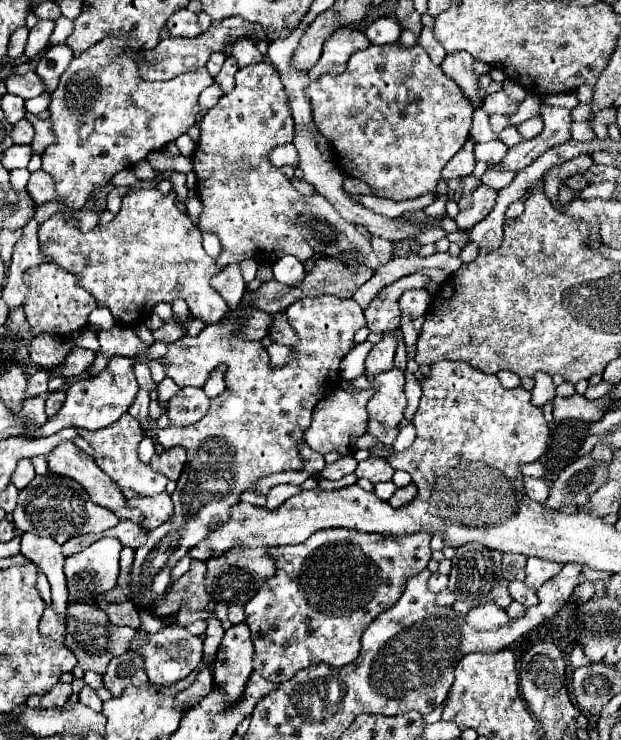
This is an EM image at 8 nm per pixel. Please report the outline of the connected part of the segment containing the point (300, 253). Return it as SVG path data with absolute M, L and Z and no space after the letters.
M270 62L252 64L244 70L236 72L234 90L218 100L214 108L206 112L200 122L200 140L196 144L196 152L192 156L196 182L196 194L202 200L200 214L200 230L210 230L220 238L222 254L218 256L218 264L224 268L230 262L242 262L246 258L254 258L258 262L276 262L276 256L292 254L300 262L312 258L312 248L302 236L298 224L298 210L304 208L302 196L284 176L284 172L270 164L268 154L282 144L292 142L292 116L288 114L288 102L284 100L284 88L280 88L280 76L276 76L276 68Z

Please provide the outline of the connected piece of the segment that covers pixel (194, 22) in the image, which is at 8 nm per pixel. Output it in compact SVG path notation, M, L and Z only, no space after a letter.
M182 8L180 12L174 12L168 18L168 24L160 32L160 40L168 38L196 38L202 34L202 28L198 24L198 16L190 12L188 8Z

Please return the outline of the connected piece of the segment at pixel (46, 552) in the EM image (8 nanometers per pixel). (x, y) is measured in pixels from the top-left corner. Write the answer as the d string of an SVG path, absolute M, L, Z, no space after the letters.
M34 532L22 534L22 556L42 568L52 586L52 604L58 614L66 614L68 606L68 590L64 580L64 554L62 546L52 538L40 538Z

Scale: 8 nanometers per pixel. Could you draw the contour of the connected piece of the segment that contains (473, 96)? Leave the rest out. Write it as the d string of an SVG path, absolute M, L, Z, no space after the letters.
M454 52L454 54L446 54L444 62L440 64L444 74L448 78L452 78L466 100L478 100L480 104L484 104L484 96L480 94L480 88L478 88L478 74L474 72L474 58L468 54L468 52Z

